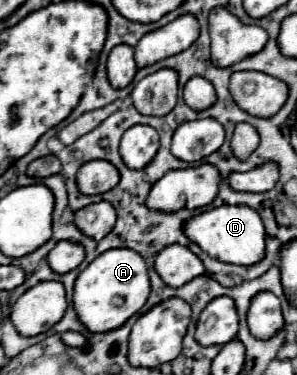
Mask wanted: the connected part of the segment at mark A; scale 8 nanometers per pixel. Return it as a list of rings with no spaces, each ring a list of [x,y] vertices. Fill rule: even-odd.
[[[109,249],[83,269],[75,281],[73,307],[81,323],[93,333],[105,333],[121,327],[131,315],[135,315],[149,297],[147,265],[133,249]],[[121,297],[121,305],[113,305],[111,299]]]

